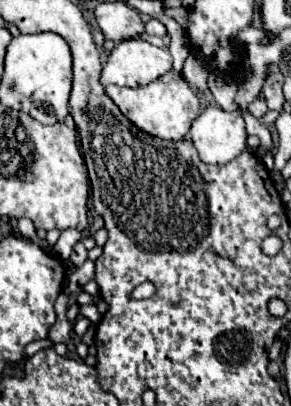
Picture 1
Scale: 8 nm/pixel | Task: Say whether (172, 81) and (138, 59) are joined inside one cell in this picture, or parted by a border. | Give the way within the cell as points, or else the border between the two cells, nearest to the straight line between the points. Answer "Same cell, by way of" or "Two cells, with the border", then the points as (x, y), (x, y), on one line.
Two cells, with the border (105, 87), (116, 85), (136, 89), (147, 86), (150, 82), (154, 82), (154, 80), (164, 76), (166, 72), (172, 69)

